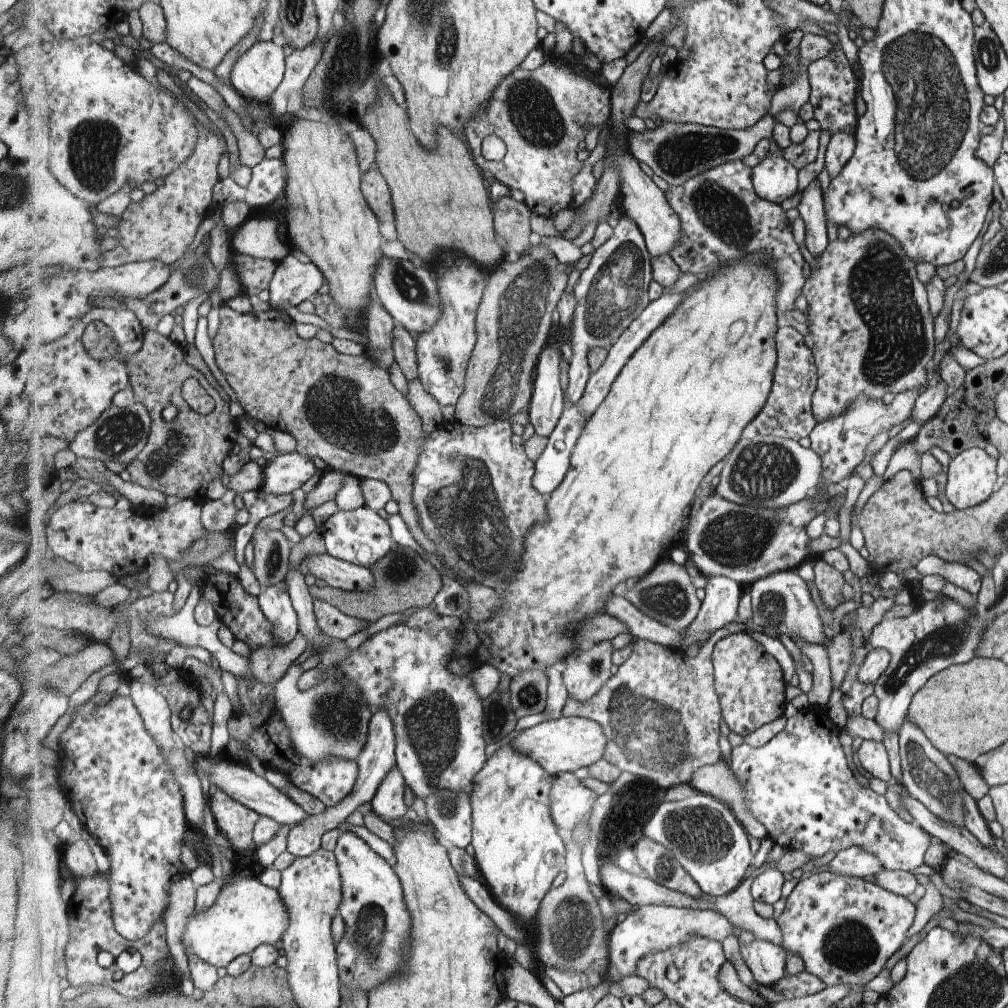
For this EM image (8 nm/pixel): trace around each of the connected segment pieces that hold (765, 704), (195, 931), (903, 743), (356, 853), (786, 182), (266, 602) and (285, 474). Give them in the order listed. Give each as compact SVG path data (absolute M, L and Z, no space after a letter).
M739 631L717 641L714 648L714 676L722 699L723 718L732 732L749 736L761 726L785 714L787 698L779 662L767 653L749 632Z
M238 874L222 886L219 898L205 912L194 912L189 918L183 946L187 959L201 958L209 964L227 969L236 958L250 955L263 944L273 945L283 940L290 927L290 913L280 890L268 887L259 878Z
M903 718L903 724L898 730L898 754L900 758L901 785L906 793L919 801L925 809L935 817L949 822L959 828L964 826L963 821L963 787L957 778L946 756L939 752L925 738L917 724Z
M356 829L341 833L334 851L342 873L343 904L339 913L345 924L344 936L336 946L340 980L353 992L365 990L369 994L373 988L403 975L409 962L414 917L407 908L402 880L394 866L375 852Z
M779 154L763 159L752 170L755 191L765 200L783 204L799 190L799 170Z
M286 584L261 588L259 604L265 616L273 624L275 640L289 644L300 632L298 612L295 610Z
M299 451L278 455L264 468L262 490L267 494L289 494L305 486L318 469Z

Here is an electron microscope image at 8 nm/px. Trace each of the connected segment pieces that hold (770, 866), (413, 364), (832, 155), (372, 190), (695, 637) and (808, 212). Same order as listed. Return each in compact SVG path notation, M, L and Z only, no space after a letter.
M775 844L773 850L769 852L767 863L764 864L761 874L754 879L752 884L752 895L755 900L775 904L781 898L785 876L775 865L785 852L786 849L780 844Z
M401 325L393 330L393 348L395 360L401 368L407 382L419 377L417 343L413 335Z
M839 132L831 137L827 150L825 150L825 169L830 181L849 164L855 154L856 135L849 132Z
M377 164L373 165L367 174L363 173L362 191L380 222L391 222L395 225L396 212L392 190Z
M713 576L703 588L705 596L697 618L685 630L685 640L679 646L682 651L691 643L702 644L719 628L739 618L739 600L747 590L735 580L725 576Z
M817 179L813 180L802 192L796 207L799 216L806 222L806 246L815 258L821 258L829 246L827 234L824 190Z

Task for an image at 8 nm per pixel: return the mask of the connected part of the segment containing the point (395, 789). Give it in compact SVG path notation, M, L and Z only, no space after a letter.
M393 768L381 782L377 796L371 802L372 809L385 823L401 820L411 815L405 804L407 783L399 768Z

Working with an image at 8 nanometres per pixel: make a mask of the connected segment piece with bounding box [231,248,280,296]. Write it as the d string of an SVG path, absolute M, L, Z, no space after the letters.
M231 248L233 264L239 275L243 293L249 296L258 296L266 288L270 288L279 262L267 258L255 258L249 254L241 254Z

